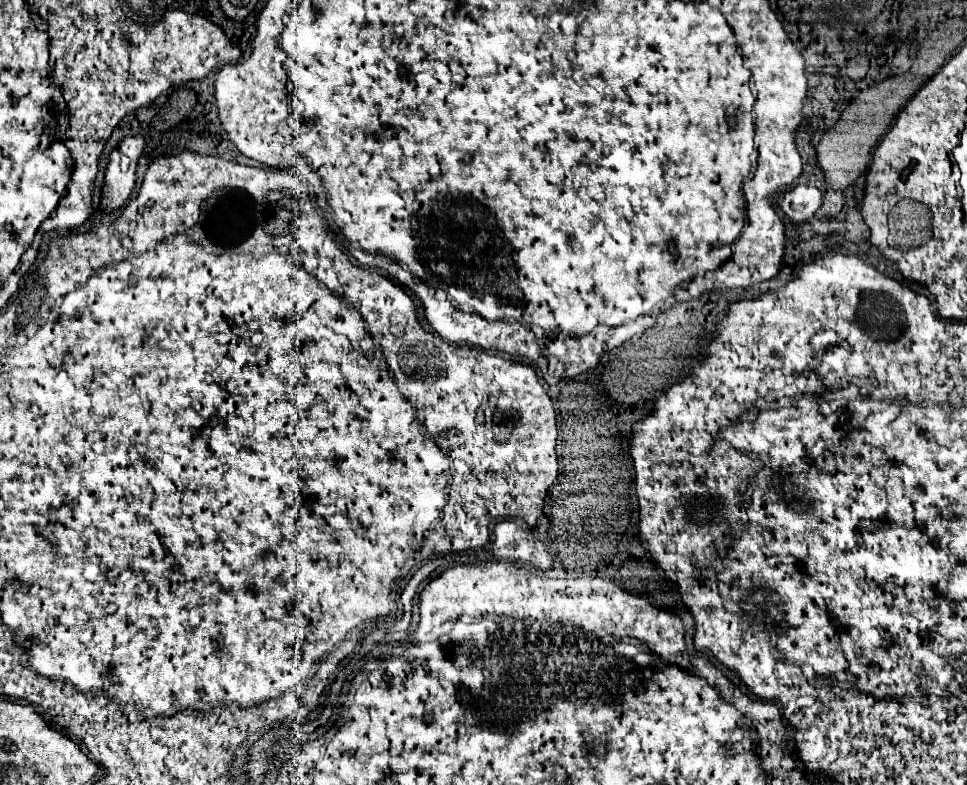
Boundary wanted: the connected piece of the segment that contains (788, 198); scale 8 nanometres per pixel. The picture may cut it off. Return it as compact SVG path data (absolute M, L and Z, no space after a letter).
M796 185L790 191L786 191L778 203L792 221L806 221L820 209L822 201L824 195L818 187Z

